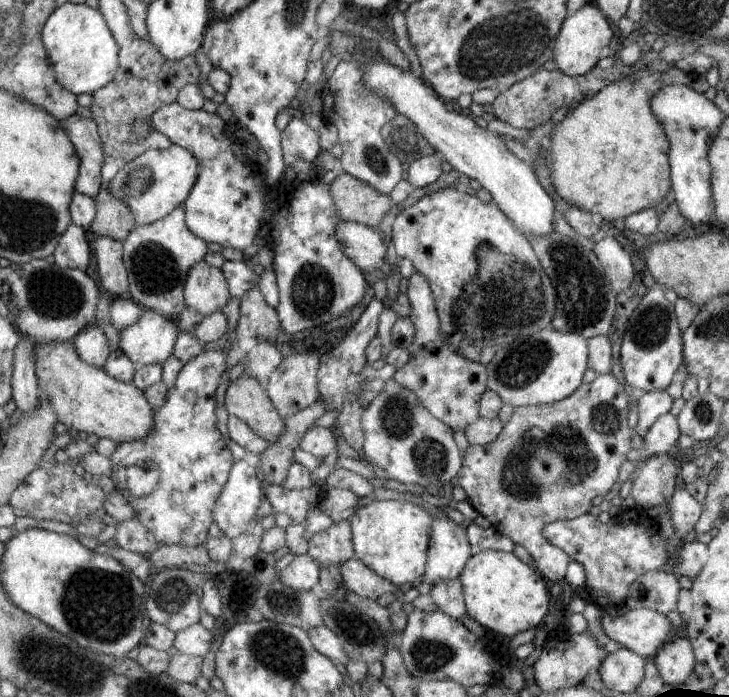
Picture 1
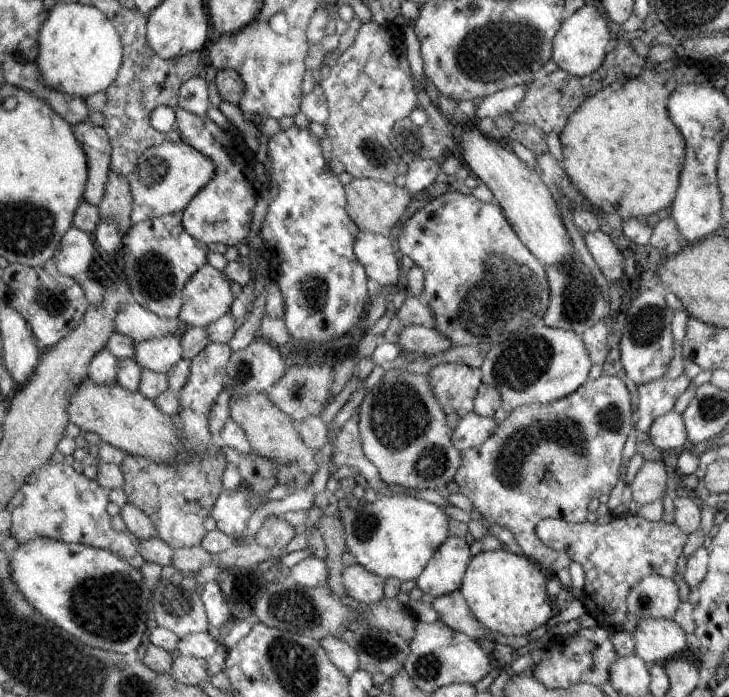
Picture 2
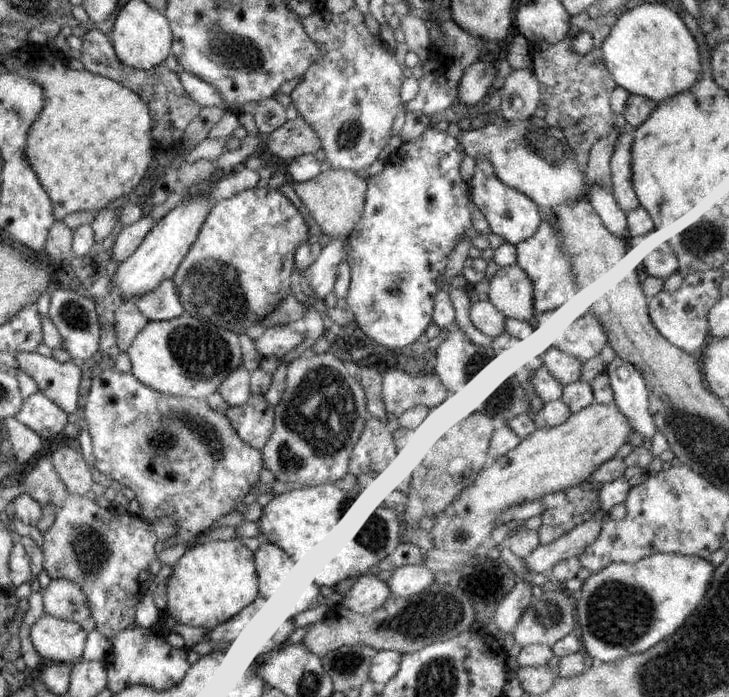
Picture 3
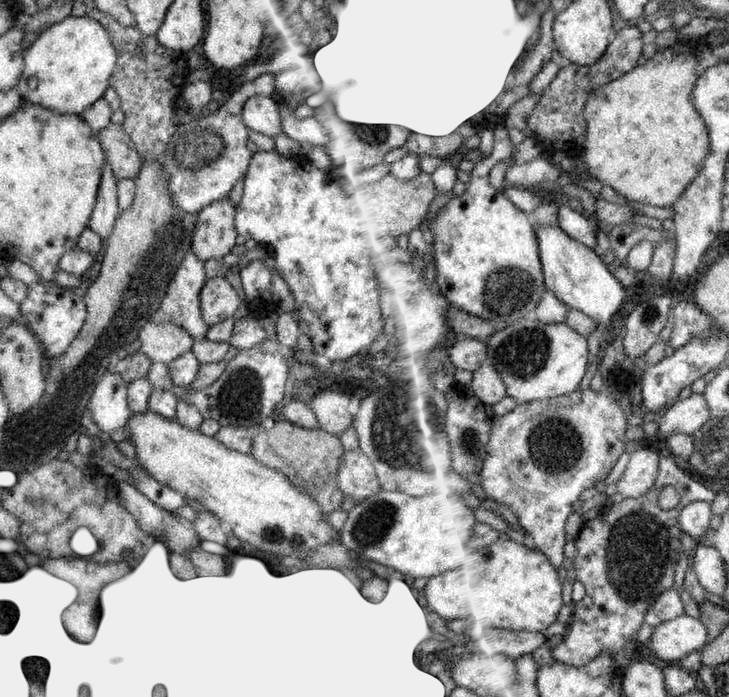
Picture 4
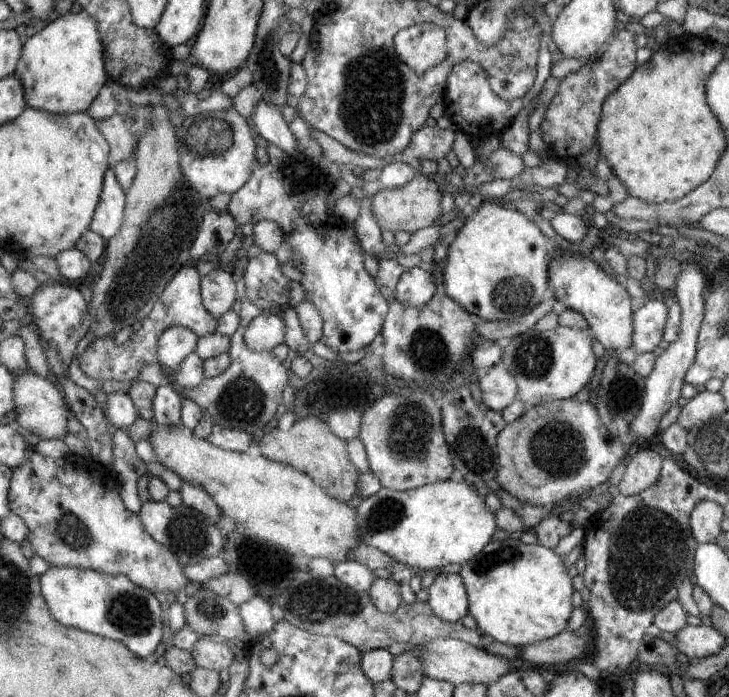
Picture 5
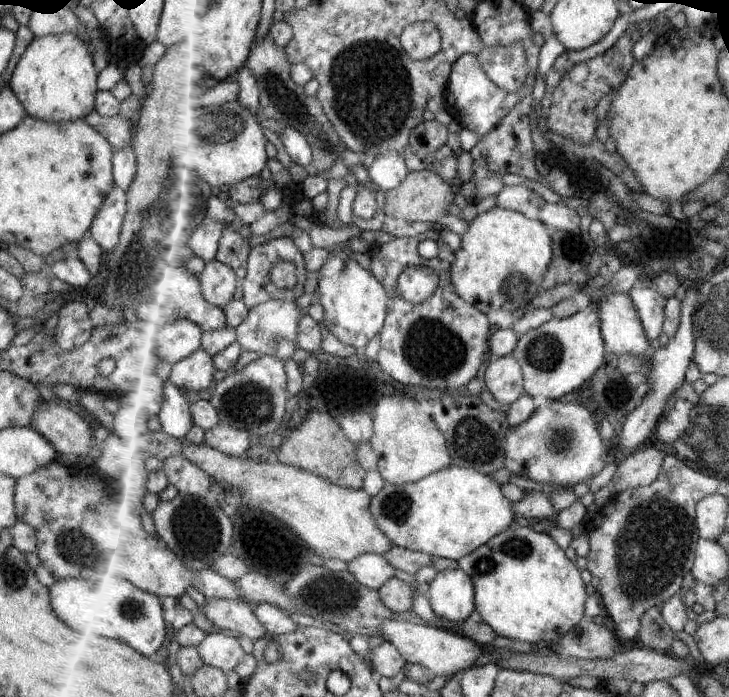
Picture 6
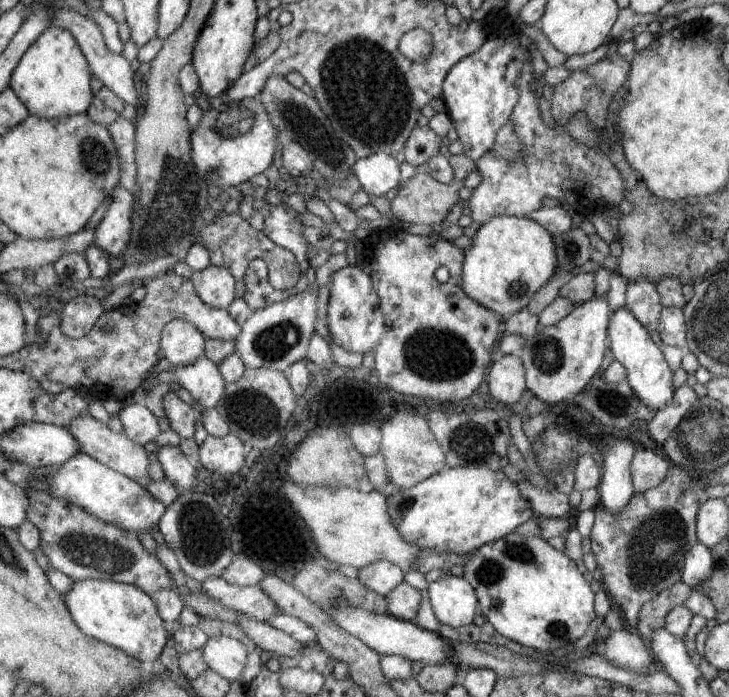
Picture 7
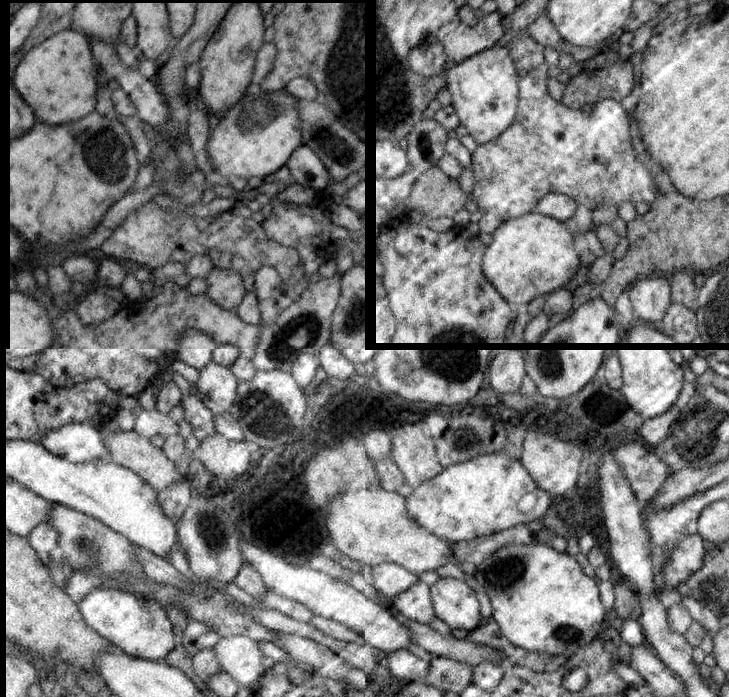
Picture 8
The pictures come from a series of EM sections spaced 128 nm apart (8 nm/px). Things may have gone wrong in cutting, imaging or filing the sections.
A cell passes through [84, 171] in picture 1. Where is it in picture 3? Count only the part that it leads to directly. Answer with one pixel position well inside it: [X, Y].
[620, 191]

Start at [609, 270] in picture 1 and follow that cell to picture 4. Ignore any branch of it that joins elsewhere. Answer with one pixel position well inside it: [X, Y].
[585, 230]

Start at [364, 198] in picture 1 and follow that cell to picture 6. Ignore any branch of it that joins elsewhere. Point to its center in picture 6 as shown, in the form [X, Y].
[424, 197]

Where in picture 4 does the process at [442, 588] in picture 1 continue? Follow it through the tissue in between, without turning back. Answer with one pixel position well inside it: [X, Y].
[514, 644]

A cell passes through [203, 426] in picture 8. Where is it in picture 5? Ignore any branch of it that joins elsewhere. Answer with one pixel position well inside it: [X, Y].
[167, 404]

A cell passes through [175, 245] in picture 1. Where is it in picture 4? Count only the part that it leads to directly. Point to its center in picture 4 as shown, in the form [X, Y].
[182, 305]

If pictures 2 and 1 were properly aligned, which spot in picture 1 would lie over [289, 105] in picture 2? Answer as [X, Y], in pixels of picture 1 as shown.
[289, 105]

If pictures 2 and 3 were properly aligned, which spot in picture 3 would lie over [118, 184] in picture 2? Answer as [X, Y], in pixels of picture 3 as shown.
[605, 179]

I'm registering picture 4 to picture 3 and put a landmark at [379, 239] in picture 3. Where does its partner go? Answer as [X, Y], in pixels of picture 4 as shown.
[343, 251]

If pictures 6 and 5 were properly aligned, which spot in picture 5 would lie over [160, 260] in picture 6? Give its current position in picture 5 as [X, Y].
[156, 254]

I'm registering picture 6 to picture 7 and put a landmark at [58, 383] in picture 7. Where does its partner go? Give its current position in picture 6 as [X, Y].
[57, 388]

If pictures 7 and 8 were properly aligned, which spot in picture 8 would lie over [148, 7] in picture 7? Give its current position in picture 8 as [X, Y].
[158, 9]

